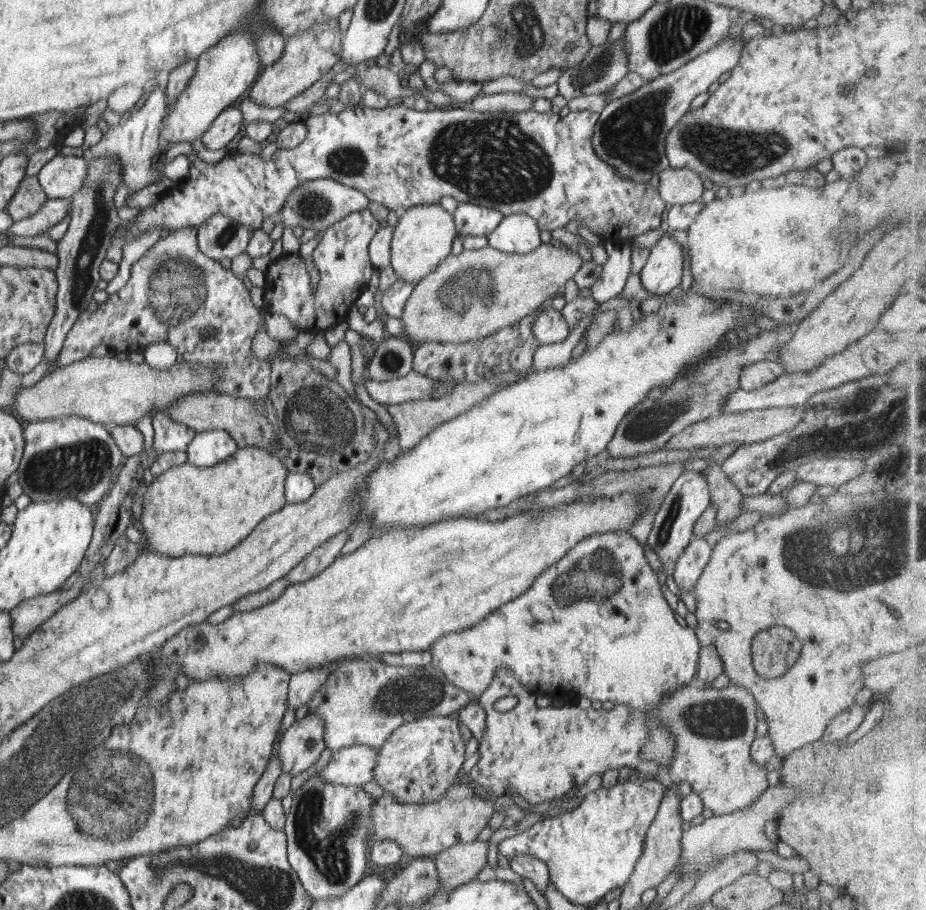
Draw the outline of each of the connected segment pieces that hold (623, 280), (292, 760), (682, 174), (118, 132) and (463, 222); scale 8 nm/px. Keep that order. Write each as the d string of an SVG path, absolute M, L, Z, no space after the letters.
M603 240L608 260L603 265L598 281L590 288L590 298L598 304L618 297L627 287L632 270L632 248L628 242Z
M310 714L300 721L295 720L286 731L280 733L276 743L282 772L296 777L308 770L325 749L324 736L324 721L319 716Z
M668 168L659 174L659 195L668 207L702 201L703 178L690 169Z
M157 86L156 90L150 93L144 105L141 108L130 112L129 118L120 124L109 125L108 130L103 132L101 140L94 146L90 146L84 151L82 157L87 161L94 160L99 156L111 156L115 154L122 164L122 184L126 184L134 193L159 178L159 172L156 171L156 165L161 155L161 143L159 138L162 119L167 113L167 92L166 89Z
M458 203L453 214L455 229L461 236L464 234L488 236L500 224L503 217L501 212L491 208L468 203Z

